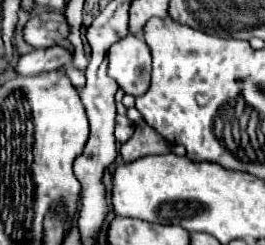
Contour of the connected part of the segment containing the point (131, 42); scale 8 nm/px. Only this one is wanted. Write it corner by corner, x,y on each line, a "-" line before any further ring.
129,33
109,49
109,75
133,97
147,91
151,77
151,49
141,35

